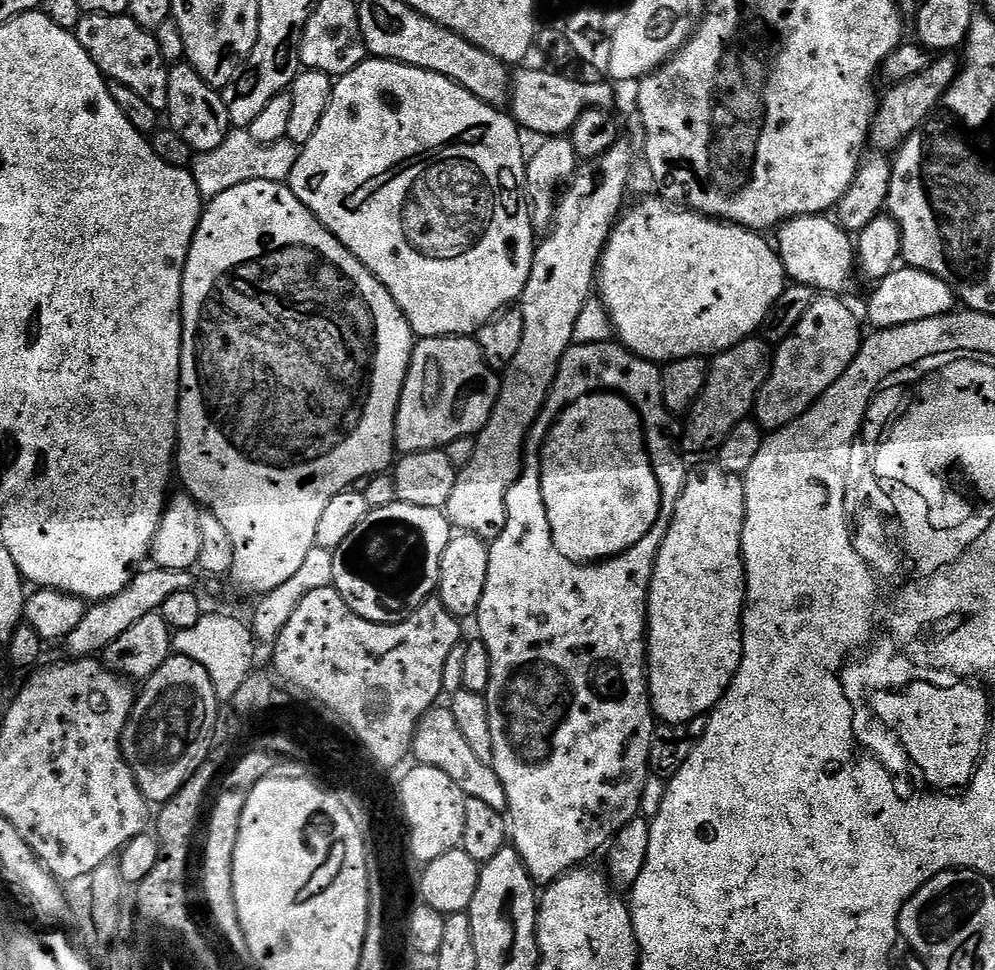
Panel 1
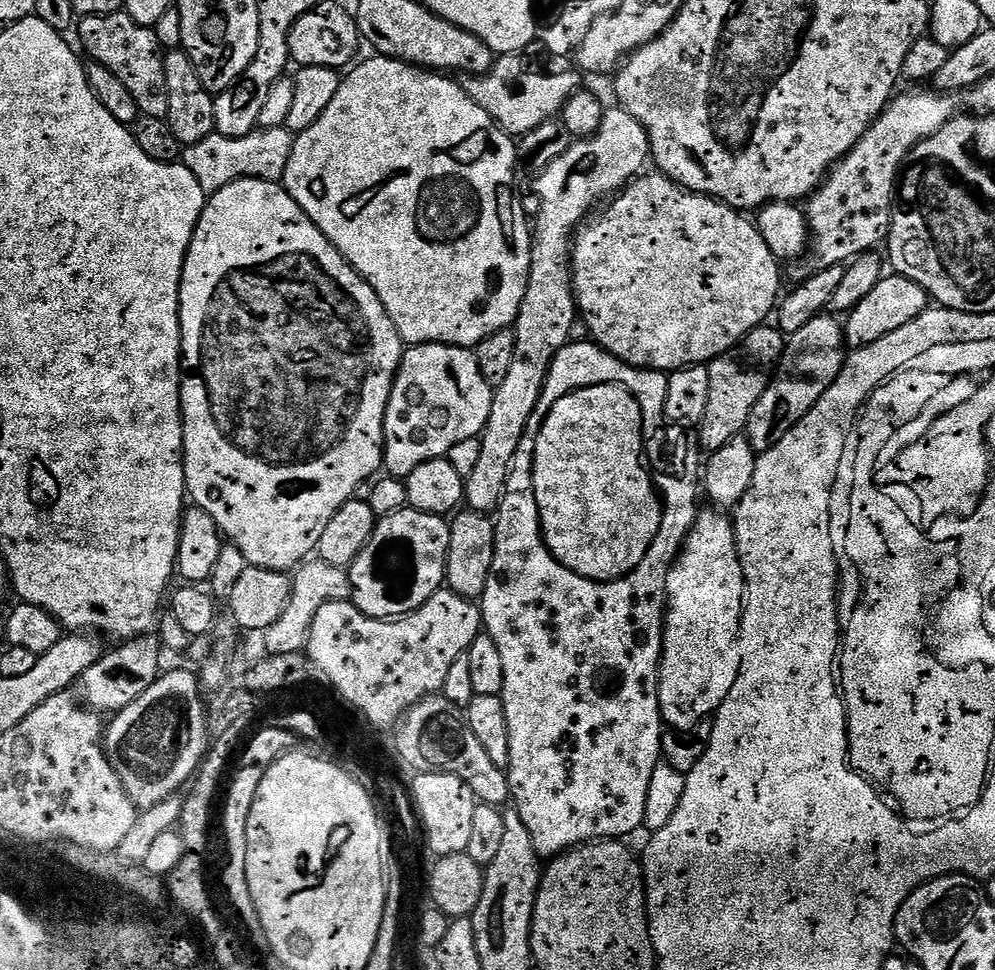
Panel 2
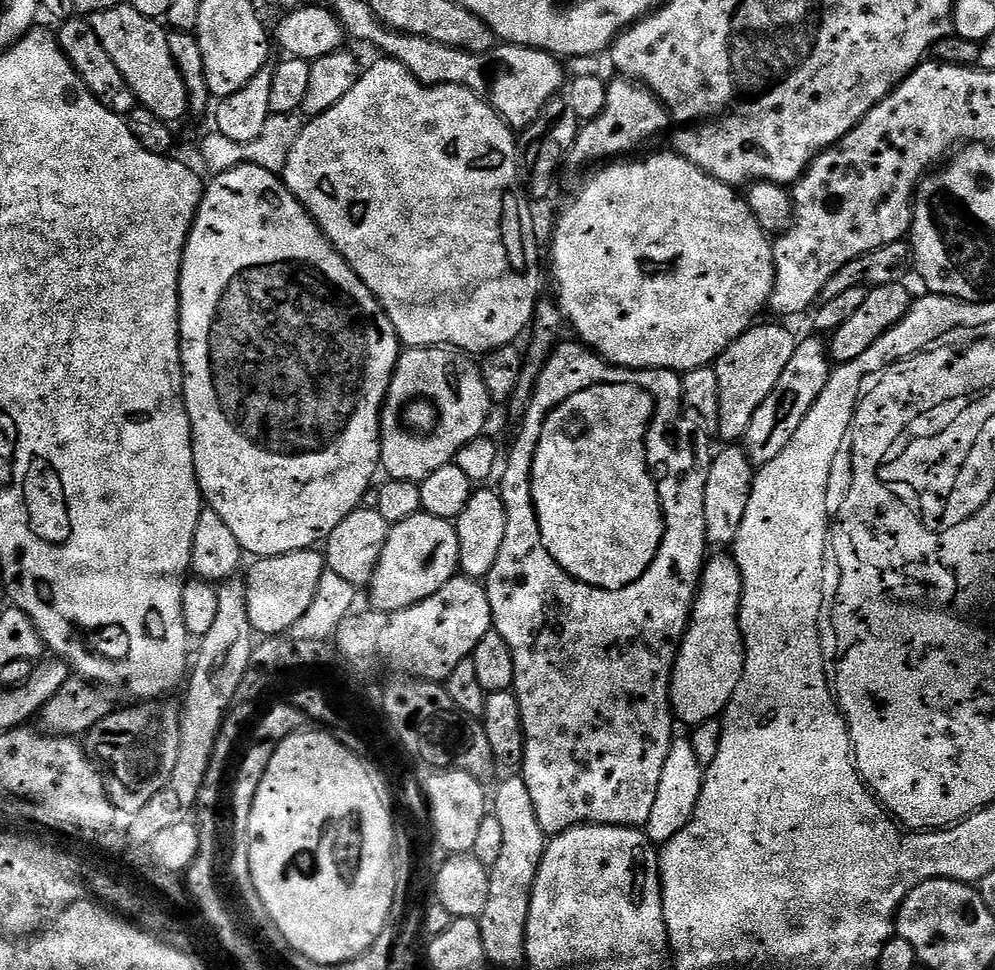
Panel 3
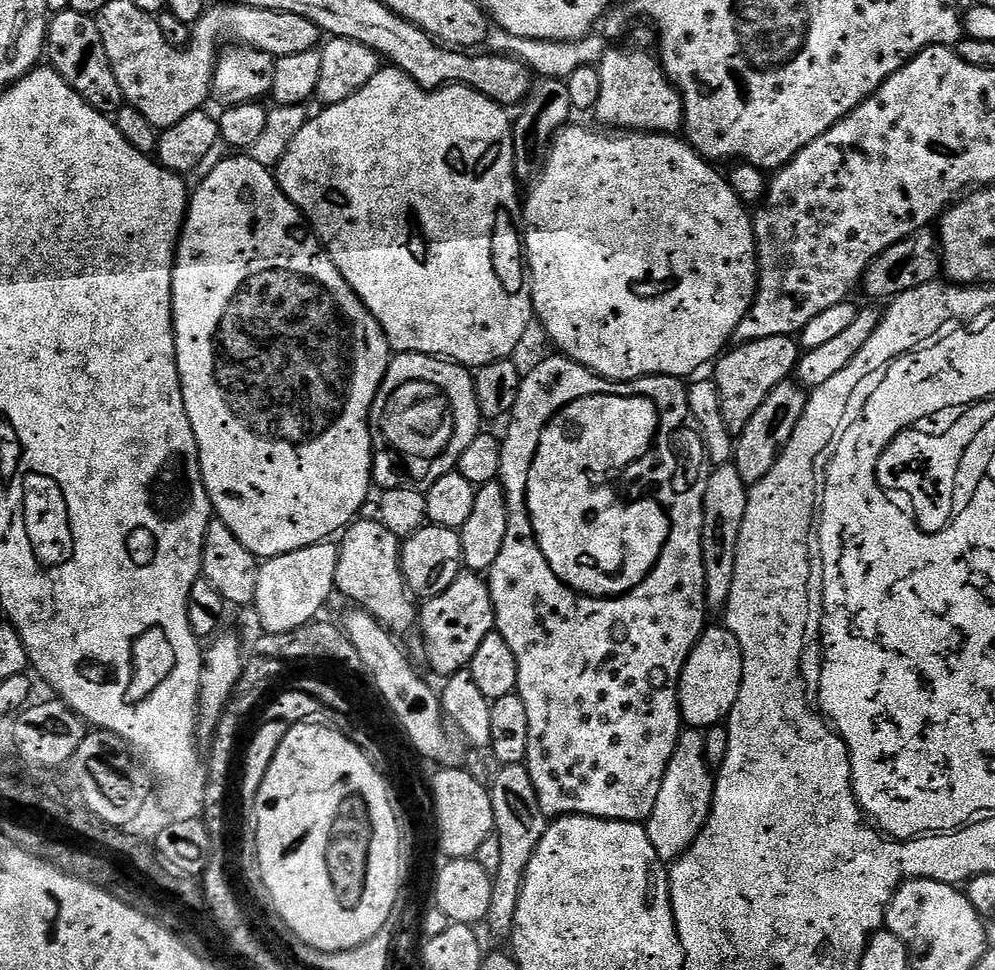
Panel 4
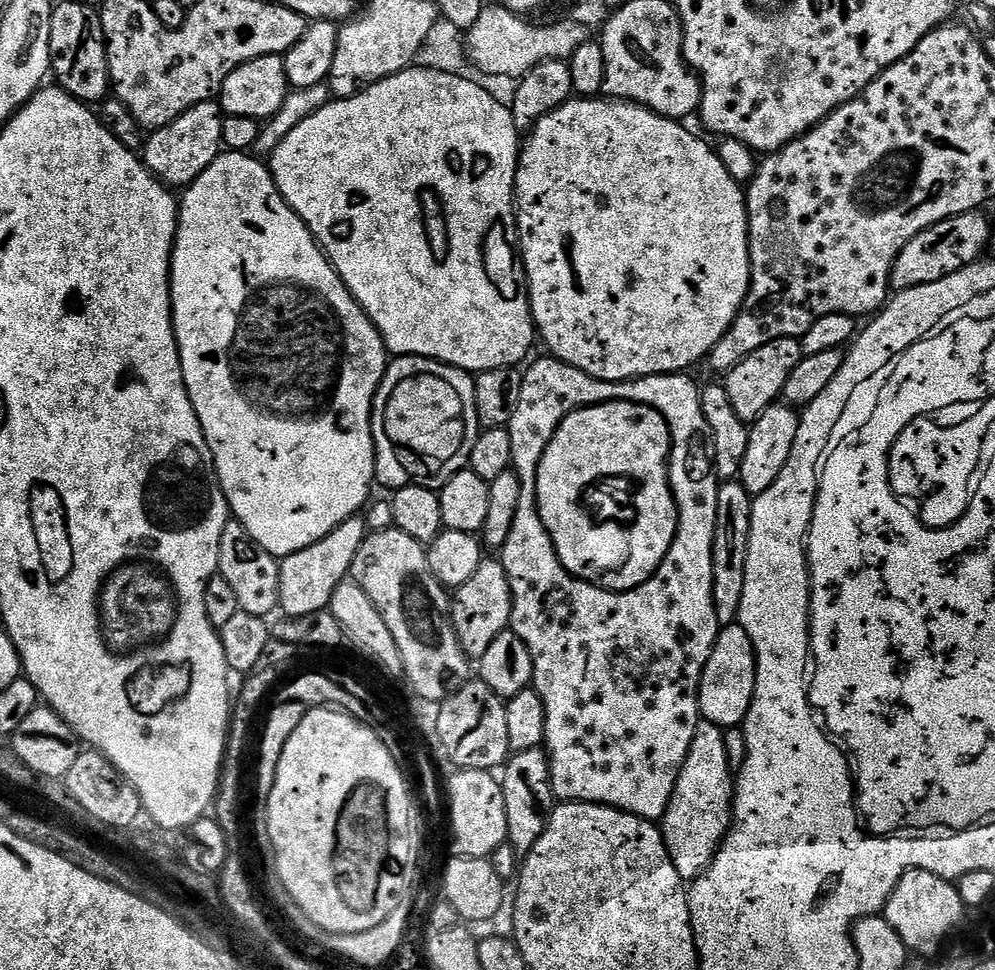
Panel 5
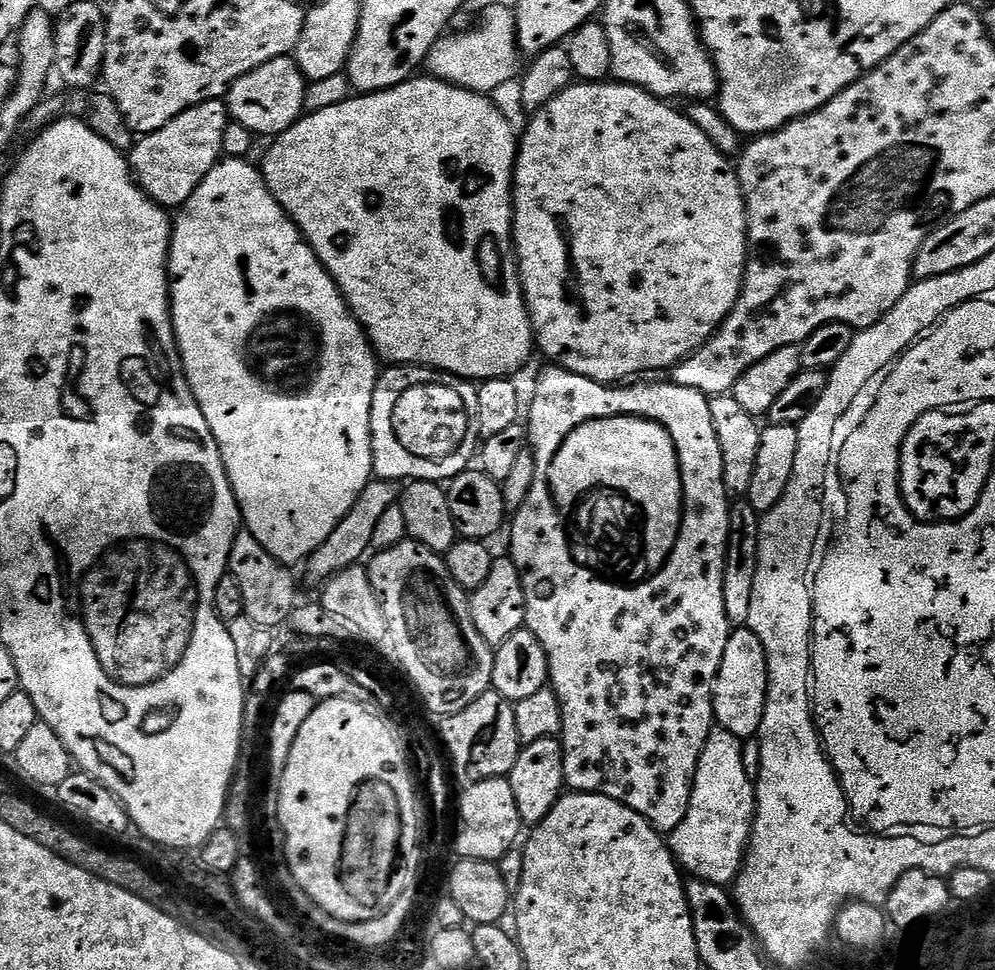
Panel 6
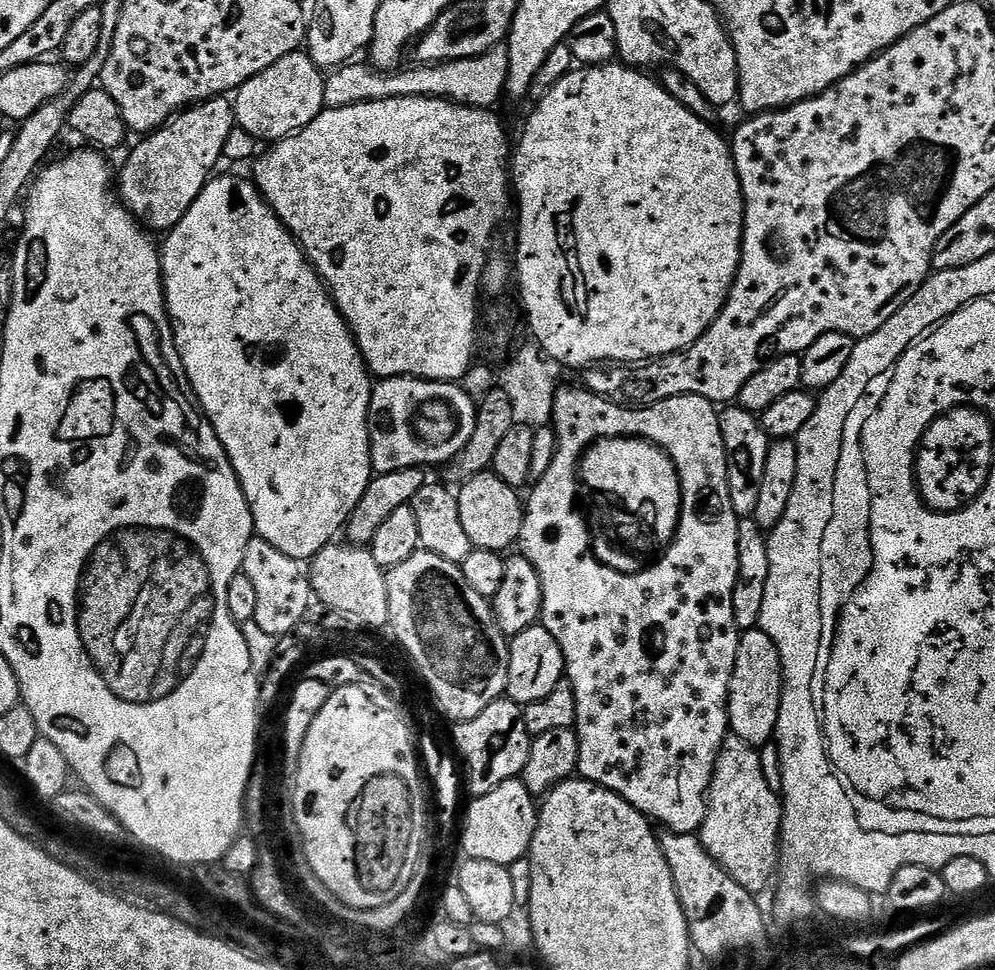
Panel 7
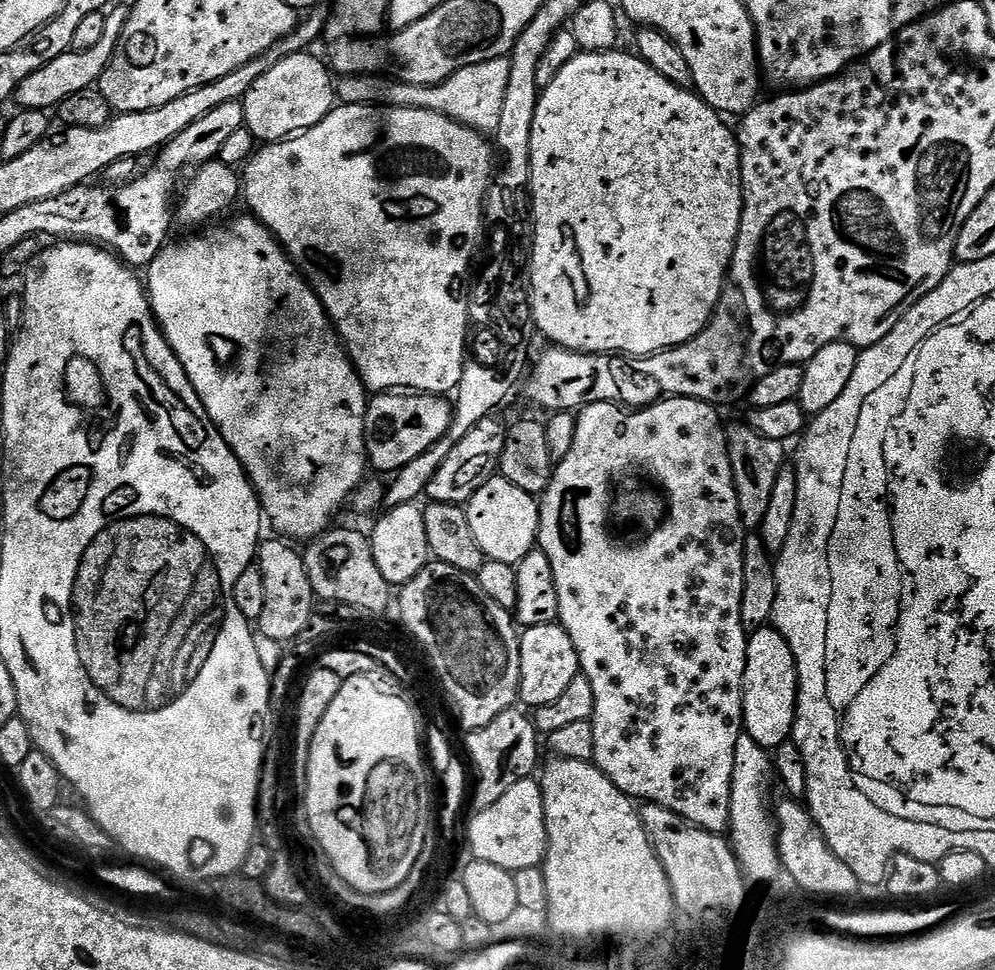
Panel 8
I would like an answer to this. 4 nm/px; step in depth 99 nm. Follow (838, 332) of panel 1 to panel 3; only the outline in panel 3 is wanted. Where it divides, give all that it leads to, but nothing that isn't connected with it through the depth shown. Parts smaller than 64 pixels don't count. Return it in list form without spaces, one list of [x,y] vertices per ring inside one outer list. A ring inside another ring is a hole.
[[[803,340],[797,343],[794,358],[782,370],[782,378],[778,378],[778,386],[770,390],[770,398],[758,406],[754,418],[750,418],[750,426],[746,430],[742,447],[752,459],[753,465],[759,466],[774,462],[782,450],[786,450],[786,442],[794,438],[794,430],[802,426],[802,418],[814,406],[814,402],[822,394],[830,375],[830,352],[820,340]]]

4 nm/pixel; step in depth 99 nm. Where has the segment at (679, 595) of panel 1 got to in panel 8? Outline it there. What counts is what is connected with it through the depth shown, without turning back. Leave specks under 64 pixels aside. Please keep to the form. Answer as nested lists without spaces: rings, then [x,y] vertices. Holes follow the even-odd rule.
[[[761,626],[755,629],[749,635],[746,646],[742,710],[744,711],[743,731],[758,746],[775,750],[781,744],[789,743],[793,718],[796,716],[797,688],[794,656],[790,652],[787,640],[782,638],[782,634],[774,626]]]

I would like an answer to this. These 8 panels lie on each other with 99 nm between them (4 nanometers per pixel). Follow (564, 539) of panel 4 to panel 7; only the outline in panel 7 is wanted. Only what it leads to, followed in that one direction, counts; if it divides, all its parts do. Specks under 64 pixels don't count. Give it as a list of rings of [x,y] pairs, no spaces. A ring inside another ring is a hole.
[[[615,436],[609,440],[597,440],[584,452],[578,476],[585,489],[596,484],[596,488],[612,488],[612,492],[632,492],[632,508],[640,508],[644,516],[652,516],[652,520],[656,520],[656,532],[660,532],[660,536],[668,536],[671,540],[676,536],[680,521],[680,479],[674,462],[657,444],[651,444],[649,440],[638,436]]]

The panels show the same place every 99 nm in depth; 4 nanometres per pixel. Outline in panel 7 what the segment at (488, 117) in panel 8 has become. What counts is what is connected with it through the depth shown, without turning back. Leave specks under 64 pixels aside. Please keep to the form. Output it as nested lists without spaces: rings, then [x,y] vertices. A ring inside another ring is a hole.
[[[501,46],[492,48],[486,54],[466,58],[465,60],[447,60],[444,64],[420,64],[416,68],[381,72],[373,70],[367,63],[349,62],[335,69],[324,81],[324,102],[329,108],[365,104],[371,100],[385,100],[395,96],[438,96],[441,100],[450,100],[454,104],[469,104],[472,108],[491,109],[492,104],[505,95],[504,83],[508,77],[508,50]]]

